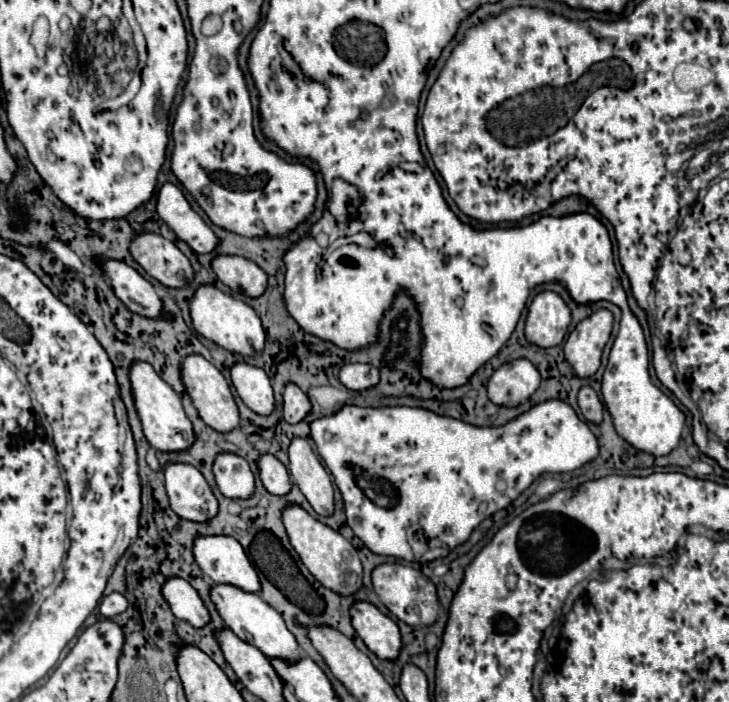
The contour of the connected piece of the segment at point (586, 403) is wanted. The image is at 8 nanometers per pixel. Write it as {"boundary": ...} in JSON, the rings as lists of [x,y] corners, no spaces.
{"boundary":[[[584,386],[580,392],[578,392],[578,406],[580,406],[580,412],[582,416],[588,420],[588,422],[594,422],[594,424],[600,424],[602,422],[602,402],[598,398],[598,394],[590,388],[590,386]]]}

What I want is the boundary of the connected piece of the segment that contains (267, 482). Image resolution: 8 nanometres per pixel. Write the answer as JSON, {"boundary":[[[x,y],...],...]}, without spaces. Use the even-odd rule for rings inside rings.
{"boundary":[[[262,456],[260,462],[260,478],[262,478],[262,484],[264,488],[274,494],[274,496],[286,496],[292,488],[292,482],[290,482],[290,474],[286,470],[286,466],[274,458],[274,456]]]}

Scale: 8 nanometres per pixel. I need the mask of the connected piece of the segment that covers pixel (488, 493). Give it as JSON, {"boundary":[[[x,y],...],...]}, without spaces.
{"boundary":[[[562,400],[536,404],[522,416],[499,427],[472,426],[454,418],[436,416],[434,412],[412,410],[408,406],[344,406],[336,414],[312,422],[310,430],[318,454],[334,474],[334,482],[342,492],[346,518],[354,534],[374,554],[406,562],[432,562],[448,556],[456,546],[470,538],[472,530],[482,520],[510,506],[536,478],[548,472],[560,474],[578,470],[598,456],[596,436],[572,408],[568,420],[568,404]]]}

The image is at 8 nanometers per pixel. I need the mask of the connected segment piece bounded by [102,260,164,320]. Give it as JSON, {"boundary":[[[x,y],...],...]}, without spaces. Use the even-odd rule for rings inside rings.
{"boundary":[[[106,260],[102,262],[102,270],[112,284],[116,296],[128,306],[128,310],[154,320],[164,316],[164,306],[154,286],[134,268],[118,260]]]}

